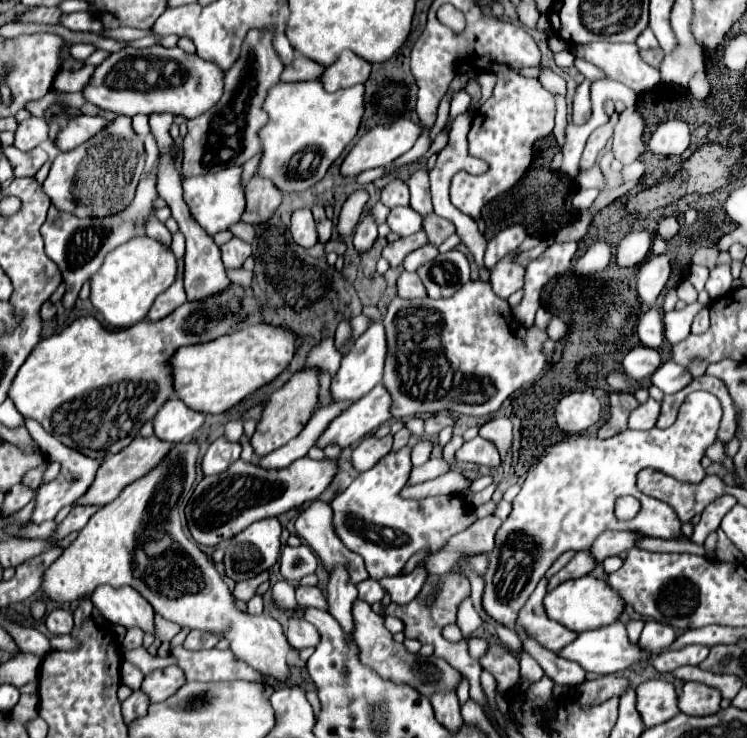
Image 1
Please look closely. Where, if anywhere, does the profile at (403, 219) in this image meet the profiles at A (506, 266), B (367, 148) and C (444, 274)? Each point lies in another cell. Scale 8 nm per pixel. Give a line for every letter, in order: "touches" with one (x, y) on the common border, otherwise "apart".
A: apart
B: apart
C: apart

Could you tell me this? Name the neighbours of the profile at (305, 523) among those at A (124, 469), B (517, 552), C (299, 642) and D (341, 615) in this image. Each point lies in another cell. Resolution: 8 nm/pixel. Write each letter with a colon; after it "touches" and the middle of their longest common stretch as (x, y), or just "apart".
A: apart
B: apart
C: apart
D: touches (346, 572)

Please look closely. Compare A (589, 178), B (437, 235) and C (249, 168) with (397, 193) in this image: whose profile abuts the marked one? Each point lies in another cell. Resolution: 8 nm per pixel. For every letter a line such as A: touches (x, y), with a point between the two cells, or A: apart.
A: apart
B: apart
C: apart

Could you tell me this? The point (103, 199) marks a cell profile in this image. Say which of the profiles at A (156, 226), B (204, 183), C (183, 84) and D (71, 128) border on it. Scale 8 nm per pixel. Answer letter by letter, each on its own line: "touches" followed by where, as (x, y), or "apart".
A: apart
B: apart
C: touches (124, 115)
D: touches (84, 142)

